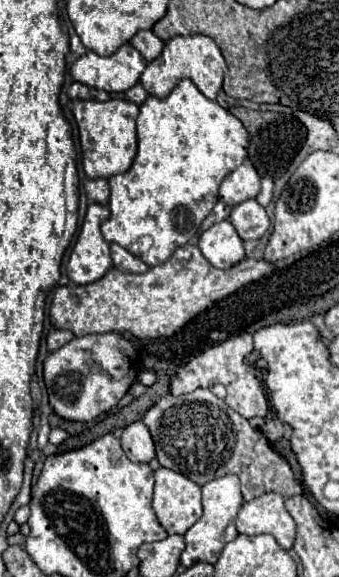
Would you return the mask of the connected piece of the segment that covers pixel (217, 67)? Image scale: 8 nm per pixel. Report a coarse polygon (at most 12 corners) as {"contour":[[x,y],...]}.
{"contour":[[206,35],[174,37],[140,83],[162,99],[192,79],[214,101],[226,61]]}

